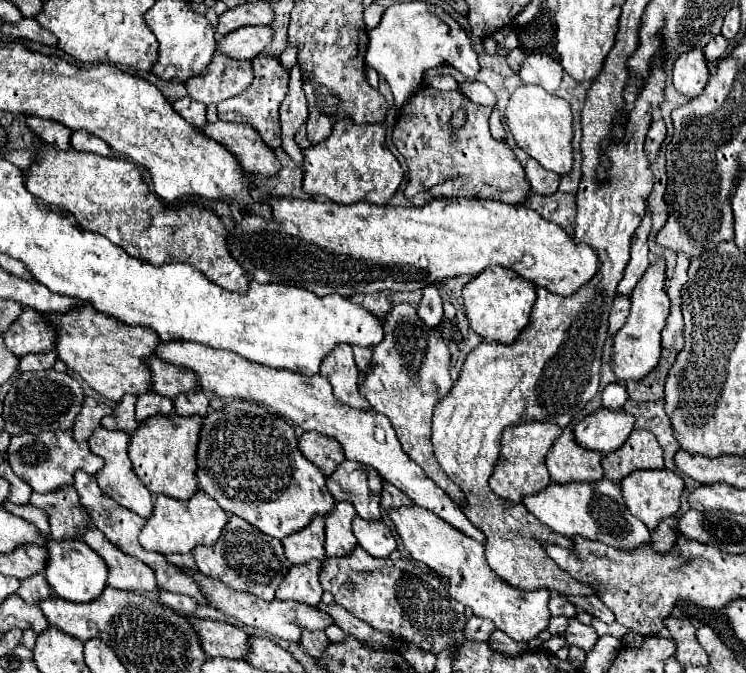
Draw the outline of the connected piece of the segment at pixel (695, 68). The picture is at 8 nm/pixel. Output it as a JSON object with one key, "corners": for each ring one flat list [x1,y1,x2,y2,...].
{"corners":[[695,48,681,54,673,64,673,86,679,94,695,98,707,86,709,70,705,64,703,50]]}

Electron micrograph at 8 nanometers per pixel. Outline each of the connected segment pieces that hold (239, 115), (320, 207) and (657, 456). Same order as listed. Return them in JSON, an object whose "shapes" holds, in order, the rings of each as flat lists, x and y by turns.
{"shapes":[[[257,56,253,58,253,70,255,70,255,80,253,84,235,98,229,98,225,102,221,102,217,106,219,112,219,120,225,122,245,122,251,124,255,130,259,130,259,134,263,136,263,140,275,150,277,146,281,146,281,128,279,128,279,106,287,94,287,82,289,82,289,74,283,70,283,66,273,60,273,58,265,58,265,56]],[[269,198,271,208,273,208,273,220,265,222,263,218,255,216,255,214,245,214,241,224,235,224,235,232,229,234,229,250,231,256,255,278,255,282,261,284,269,284,269,282,277,282,277,284,289,284,289,286,299,286,305,290,311,290,317,296,327,296,327,294,341,294,341,296,353,296,353,294,369,294,369,292,381,292,381,290,419,290,425,288,433,282,439,282,443,278,453,278,453,276,477,276,481,274,485,268,489,266,503,266,509,270,515,270,517,274,521,274,523,278,531,280,537,286,543,286,555,294,563,294,569,296,573,294,579,286,583,286,591,276,595,276,595,270,599,266,599,260,595,256,595,250,589,248,587,244,575,244,563,228,559,228,553,222,543,220,537,212,523,208,523,206,511,206,511,204,503,204,503,202,493,202,493,200,471,200,471,198,441,198,441,200,433,200,421,208,395,208,395,206,375,206,369,202,357,202,357,204,335,204,331,200,325,202,315,202,315,200,287,200,287,198]],[[633,430,625,446,603,456,601,462,605,478,621,482,635,470,661,470,663,468,663,448,649,430]]]}

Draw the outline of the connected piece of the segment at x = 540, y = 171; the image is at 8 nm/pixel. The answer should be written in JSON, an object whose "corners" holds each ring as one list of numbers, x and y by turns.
{"corners":[[533,158,527,160,527,164,525,164,525,174,527,174,527,180,529,180,533,192,537,192,537,194,555,194,555,192,557,192,559,174,545,170,545,168,539,166,539,162,535,162]]}

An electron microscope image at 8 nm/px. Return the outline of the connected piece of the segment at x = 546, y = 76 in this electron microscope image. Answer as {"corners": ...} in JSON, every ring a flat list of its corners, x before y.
{"corners":[[529,54,519,68,519,78,523,80,523,84,537,84,551,94,555,94,555,90,559,88,561,76,561,64,551,60,547,54]]}

